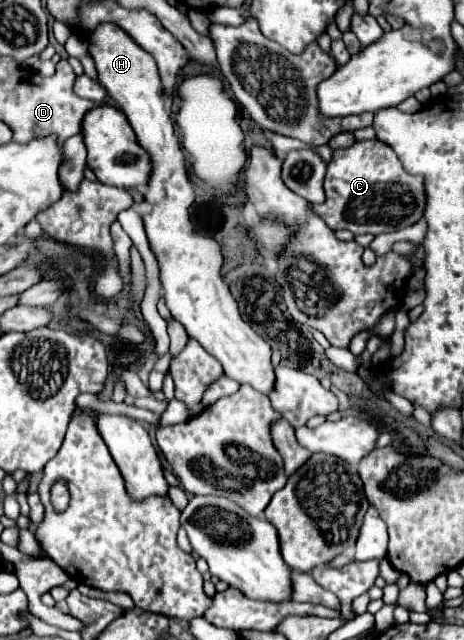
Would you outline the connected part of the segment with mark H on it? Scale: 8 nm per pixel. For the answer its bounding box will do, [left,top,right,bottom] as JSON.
[88,22,276,394]

